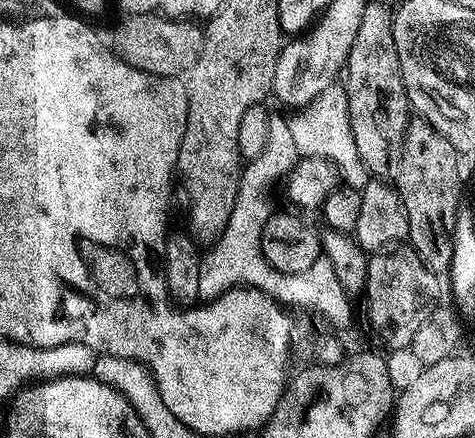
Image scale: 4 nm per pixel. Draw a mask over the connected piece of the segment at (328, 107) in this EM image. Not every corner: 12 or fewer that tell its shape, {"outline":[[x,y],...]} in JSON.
{"outline":[[334,82],[291,120],[303,158],[325,159],[345,187],[370,181]]}

